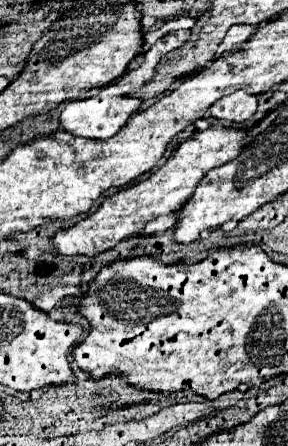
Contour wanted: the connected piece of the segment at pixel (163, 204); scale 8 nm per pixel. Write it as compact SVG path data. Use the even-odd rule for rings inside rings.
M212 126L204 132L196 130L192 138L188 138L178 146L178 150L166 160L166 164L160 170L150 174L146 180L108 196L92 216L84 218L76 226L56 232L56 236L52 238L56 252L66 256L72 254L96 256L104 250L114 248L120 240L140 234L146 222L162 214L176 212L180 206L184 206L184 202L188 202L188 198L194 194L198 182L206 176L206 172L234 160L242 150L244 140L246 140L244 130L230 130L222 126Z

